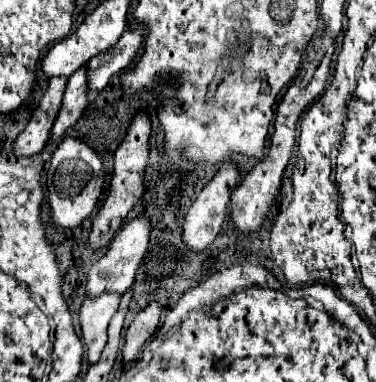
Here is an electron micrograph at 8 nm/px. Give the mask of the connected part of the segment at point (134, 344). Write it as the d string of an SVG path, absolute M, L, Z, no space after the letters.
M150 302L148 308L144 308L134 318L130 328L126 330L126 342L124 342L124 348L122 348L122 360L124 362L132 362L132 360L138 358L144 344L156 334L160 314L162 314L162 304L160 302Z

